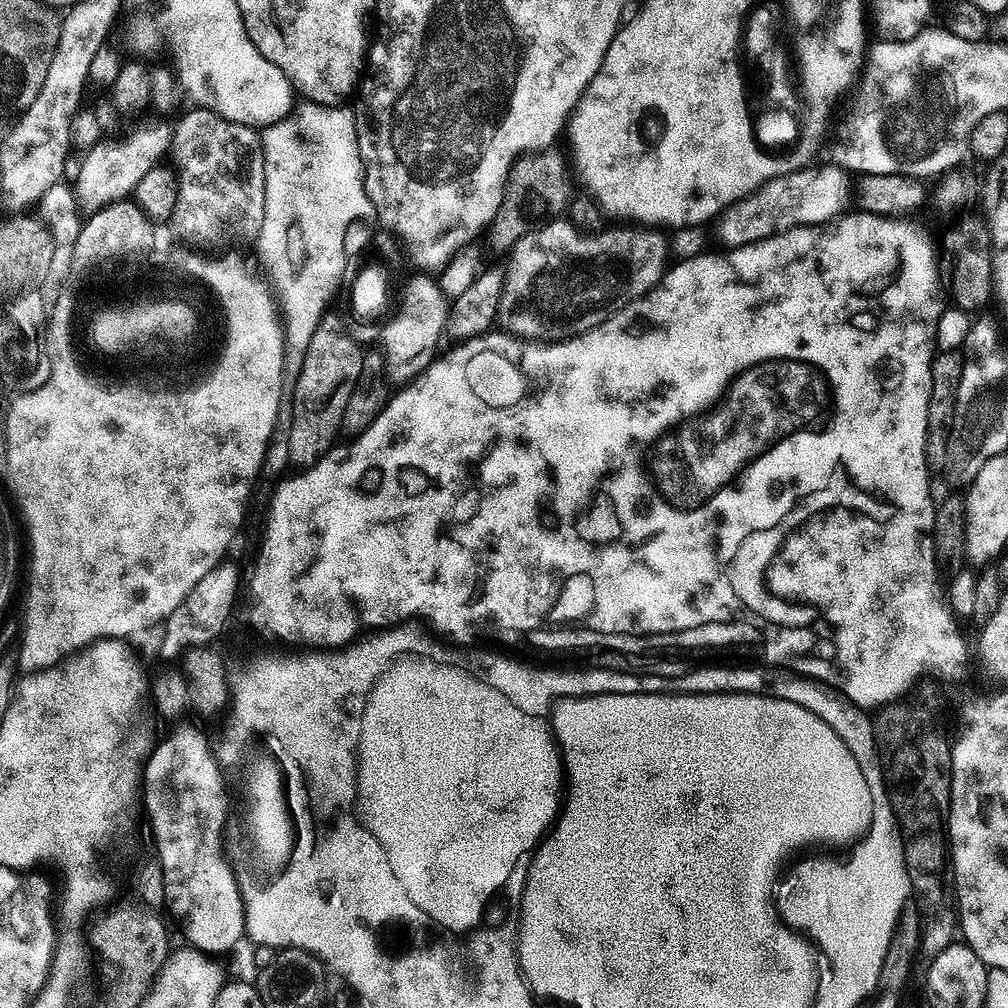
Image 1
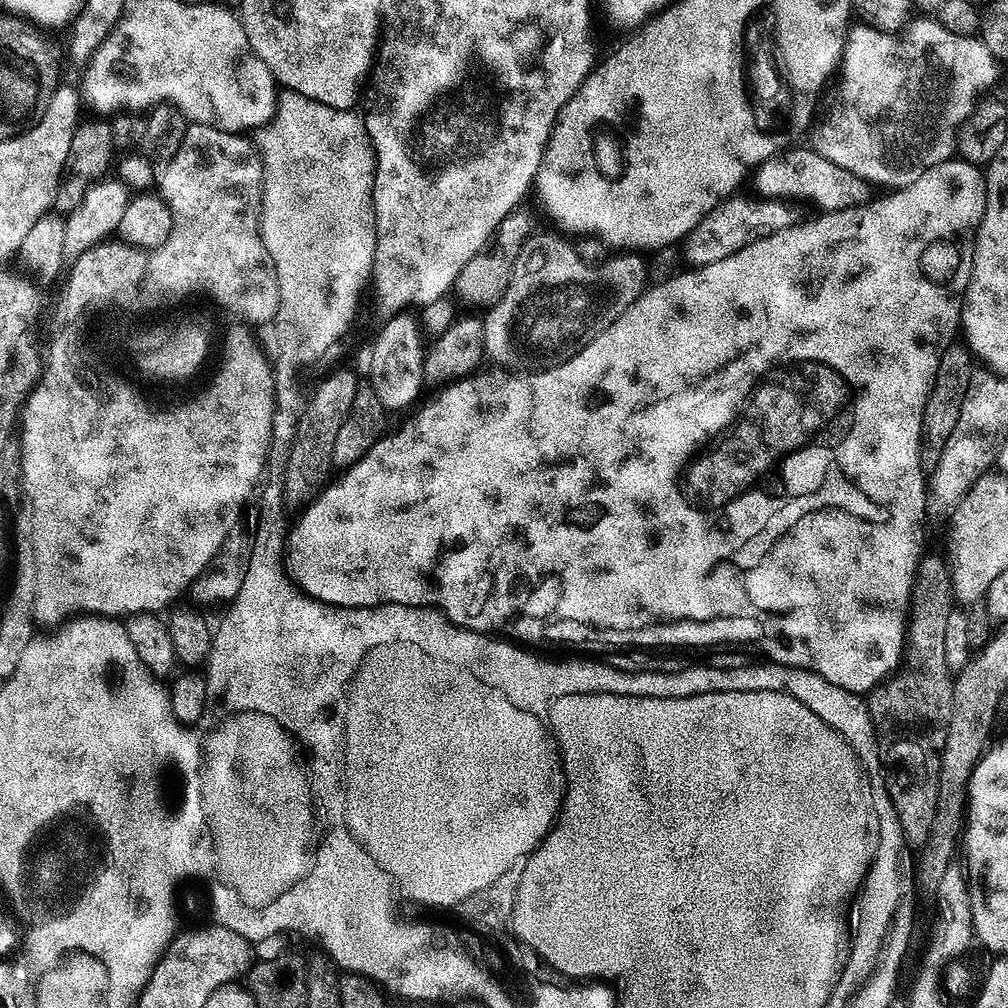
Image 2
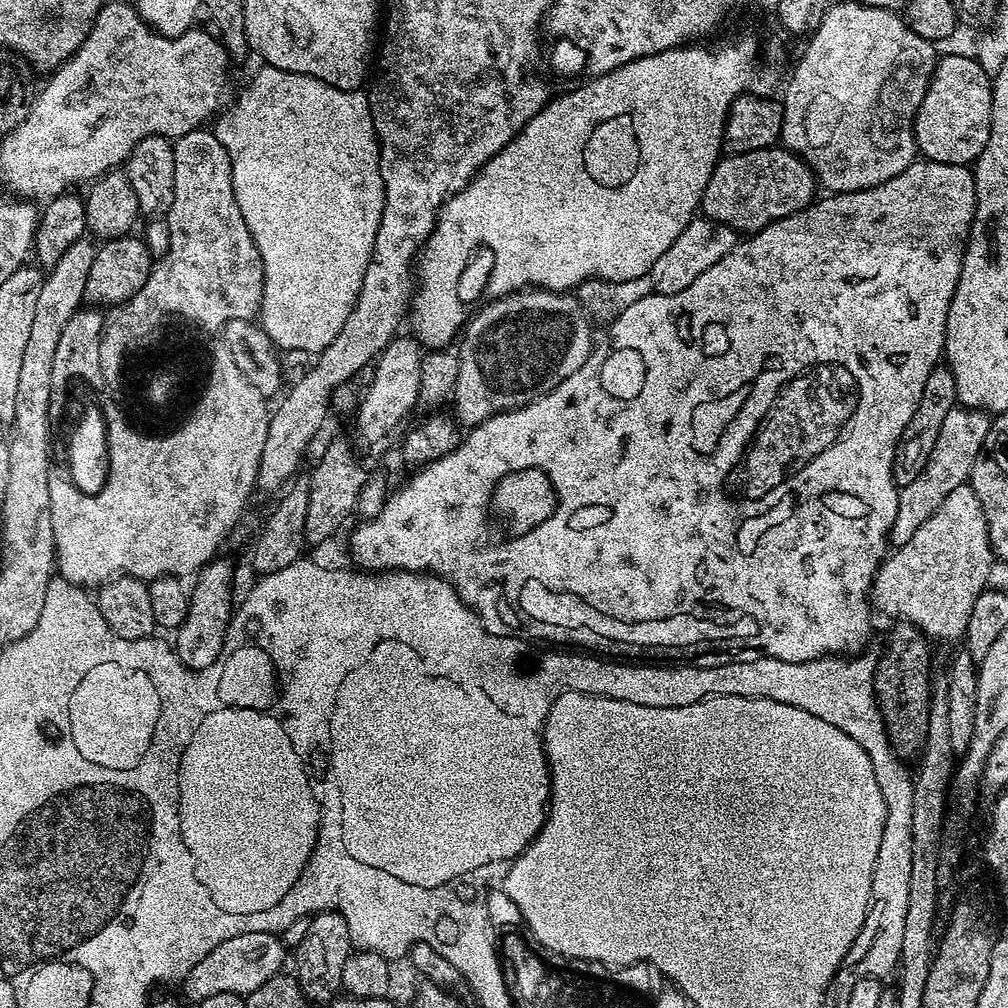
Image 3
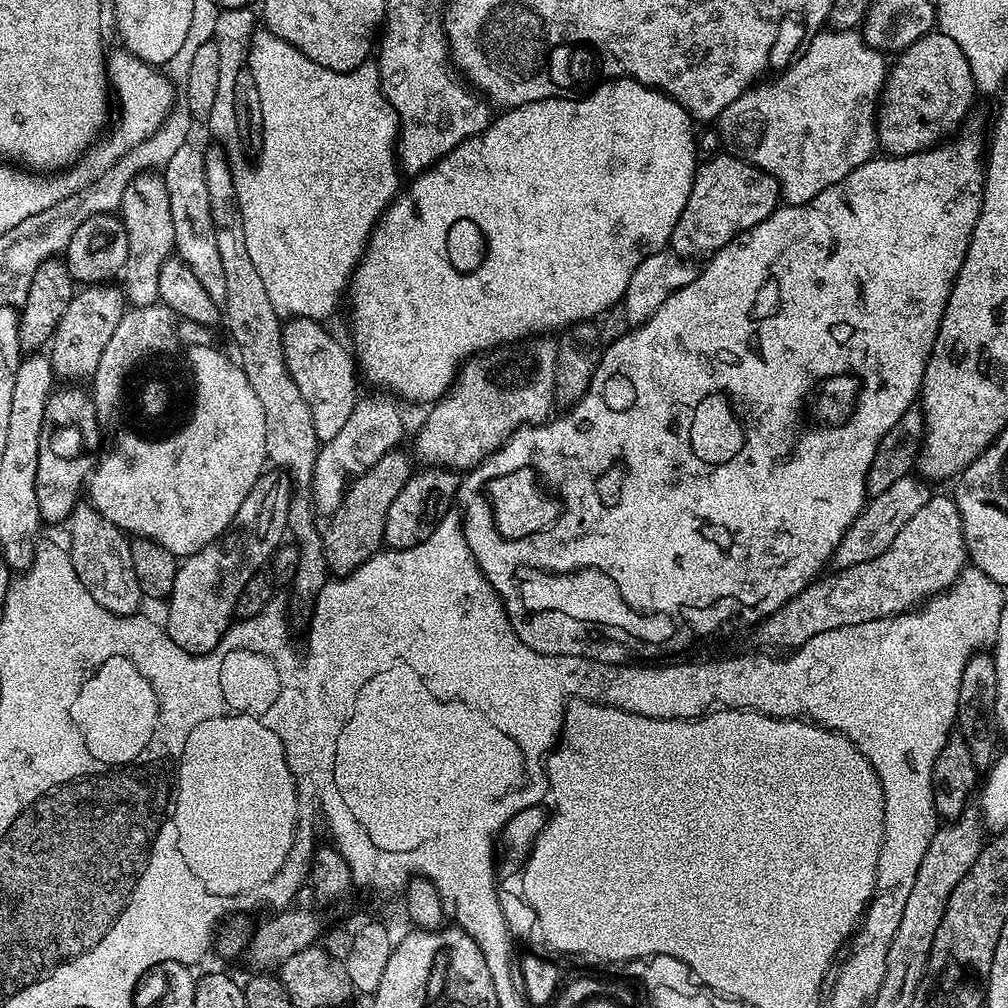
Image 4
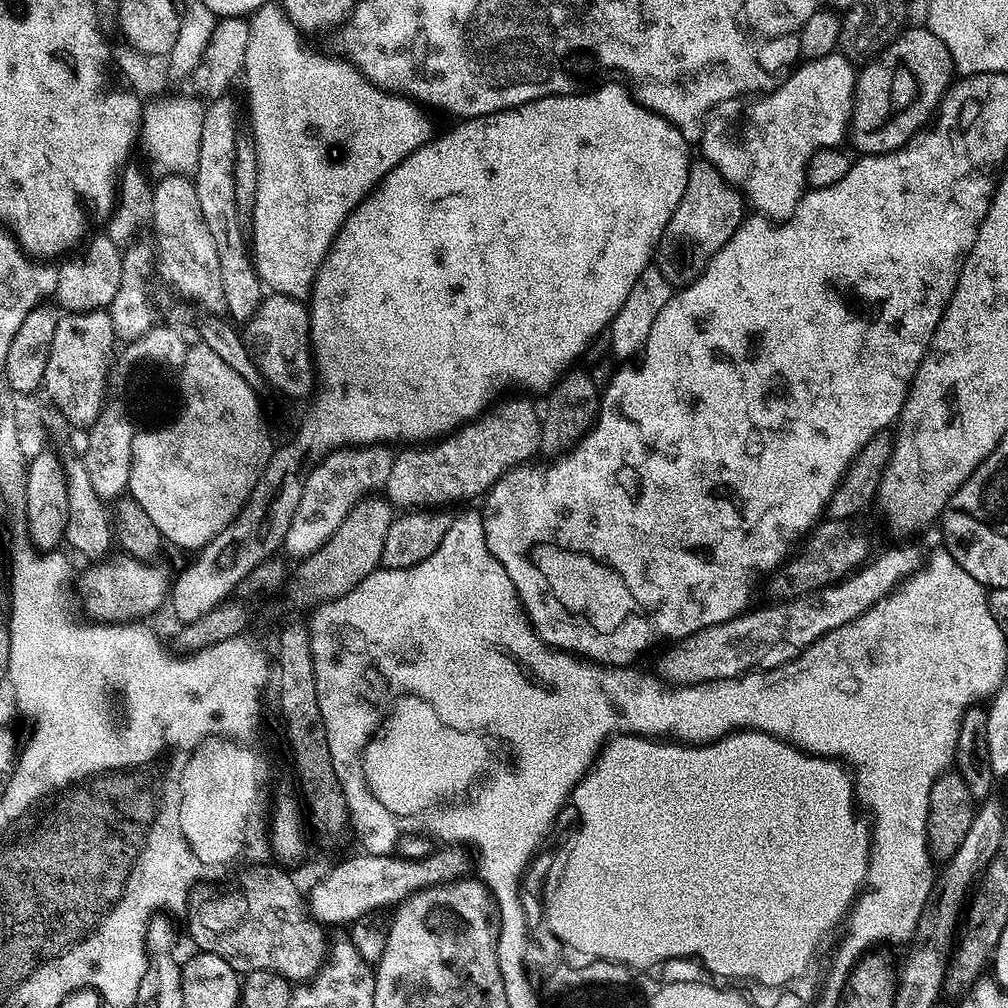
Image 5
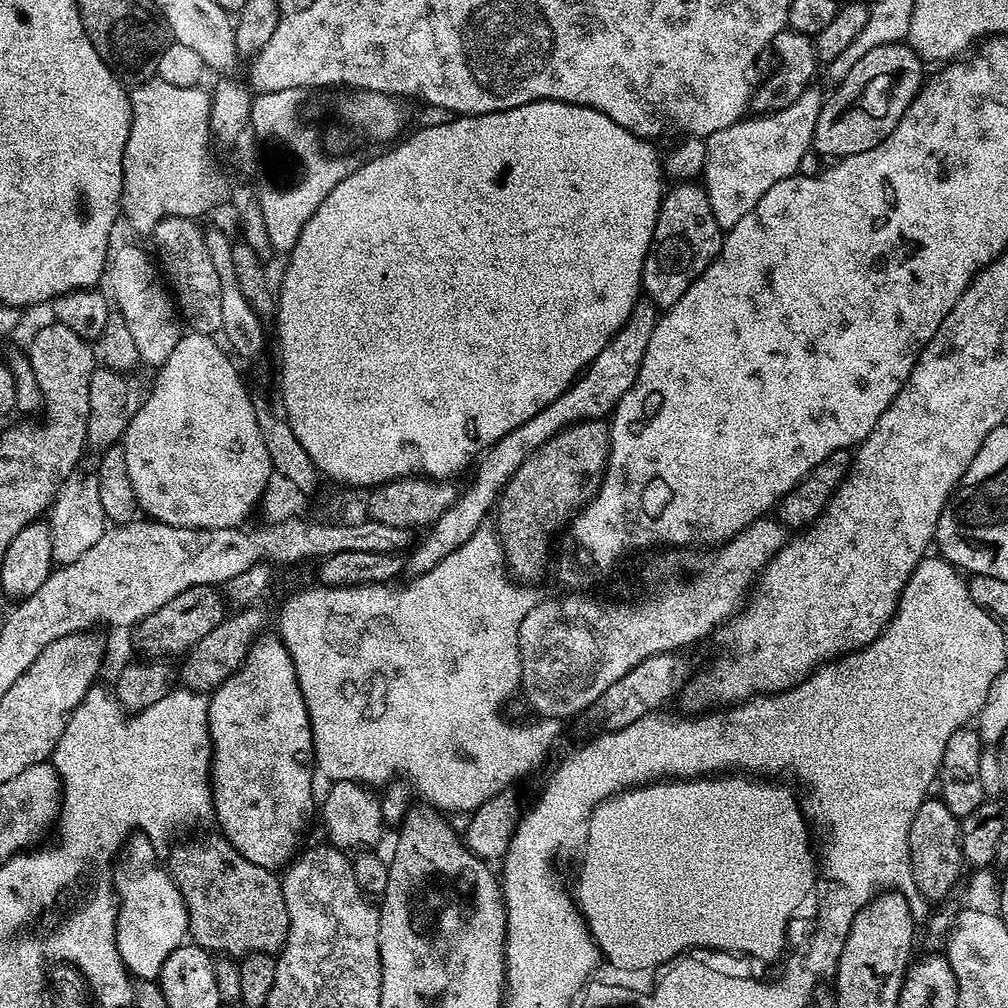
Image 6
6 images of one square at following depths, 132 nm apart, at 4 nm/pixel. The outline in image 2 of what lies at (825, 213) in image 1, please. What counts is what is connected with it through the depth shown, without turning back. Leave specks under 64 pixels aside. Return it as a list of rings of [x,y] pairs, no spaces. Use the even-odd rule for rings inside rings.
[[[733,194],[727,200],[723,200],[710,214],[690,230],[690,234],[682,241],[682,260],[689,269],[710,266],[710,262],[718,262],[721,258],[726,258],[742,246],[754,242],[758,238],[766,238],[770,234],[778,234],[778,230],[786,230],[798,222],[798,215],[791,203],[783,200],[766,200],[756,198],[743,200],[740,194]]]

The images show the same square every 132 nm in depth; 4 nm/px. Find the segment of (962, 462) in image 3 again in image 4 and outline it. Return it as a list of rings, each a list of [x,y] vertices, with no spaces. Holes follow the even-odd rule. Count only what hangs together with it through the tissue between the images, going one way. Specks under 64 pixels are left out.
[[[909,474],[898,478],[898,482],[890,486],[890,490],[882,490],[882,494],[871,497],[865,503],[864,511],[848,527],[842,542],[832,553],[831,563],[836,564],[837,569],[842,569],[878,558],[878,554],[885,552],[890,542],[898,538],[898,530],[902,530],[902,526],[906,526],[906,522],[910,522],[910,518],[914,518],[918,510],[922,510],[922,506],[928,501],[930,495],[930,489],[927,487],[929,488],[929,485],[923,479]]]

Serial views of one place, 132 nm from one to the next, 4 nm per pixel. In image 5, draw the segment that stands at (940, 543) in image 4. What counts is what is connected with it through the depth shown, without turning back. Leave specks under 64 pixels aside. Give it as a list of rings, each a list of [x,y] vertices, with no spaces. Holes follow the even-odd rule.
[[[890,548],[877,560],[869,559],[855,572],[829,587],[793,600],[771,602],[765,608],[753,607],[726,622],[706,626],[686,638],[669,643],[665,647],[668,649],[656,660],[655,675],[665,685],[681,688],[787,664],[811,646],[819,636],[825,636],[838,626],[846,626],[870,610],[870,606],[874,606],[893,591],[900,581],[913,576],[921,567],[922,552],[920,556],[918,549]]]

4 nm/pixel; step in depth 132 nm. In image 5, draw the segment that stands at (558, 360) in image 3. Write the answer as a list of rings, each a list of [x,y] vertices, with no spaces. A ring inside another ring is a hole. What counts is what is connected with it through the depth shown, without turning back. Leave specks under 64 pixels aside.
[[[520,399],[524,400],[497,403],[472,423],[427,446],[408,446],[405,452],[397,451],[390,478],[386,478],[382,489],[388,503],[396,510],[440,510],[452,506],[448,504],[483,497],[511,468],[531,461],[531,456],[541,451],[542,416],[528,401],[531,399]]]

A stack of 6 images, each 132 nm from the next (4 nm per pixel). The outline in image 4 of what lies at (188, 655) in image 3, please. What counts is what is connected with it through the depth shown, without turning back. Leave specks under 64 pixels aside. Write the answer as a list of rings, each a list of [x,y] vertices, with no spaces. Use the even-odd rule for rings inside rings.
[[[276,470],[269,471],[260,477],[260,481],[250,490],[250,494],[246,494],[246,502],[238,506],[238,514],[234,514],[228,529],[202,550],[198,550],[192,556],[183,557],[182,563],[176,570],[174,590],[167,601],[168,624],[166,623],[168,636],[179,648],[186,650],[192,656],[204,656],[220,645],[222,638],[234,623],[236,603],[246,582],[250,582],[250,578],[263,569],[260,567],[264,563],[267,565],[275,557],[277,548],[285,539],[288,507],[293,495],[294,488],[289,477]]]

